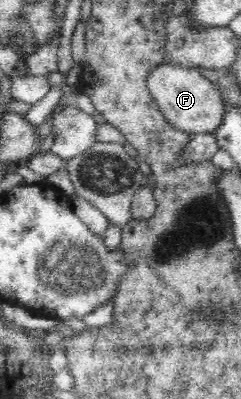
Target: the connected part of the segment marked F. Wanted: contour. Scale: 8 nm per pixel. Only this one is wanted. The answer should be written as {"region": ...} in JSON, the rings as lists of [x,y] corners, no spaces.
{"region":[[[167,60],[154,66],[146,76],[152,98],[172,126],[191,135],[214,132],[224,117],[224,99],[220,91],[196,68],[186,68]]]}

